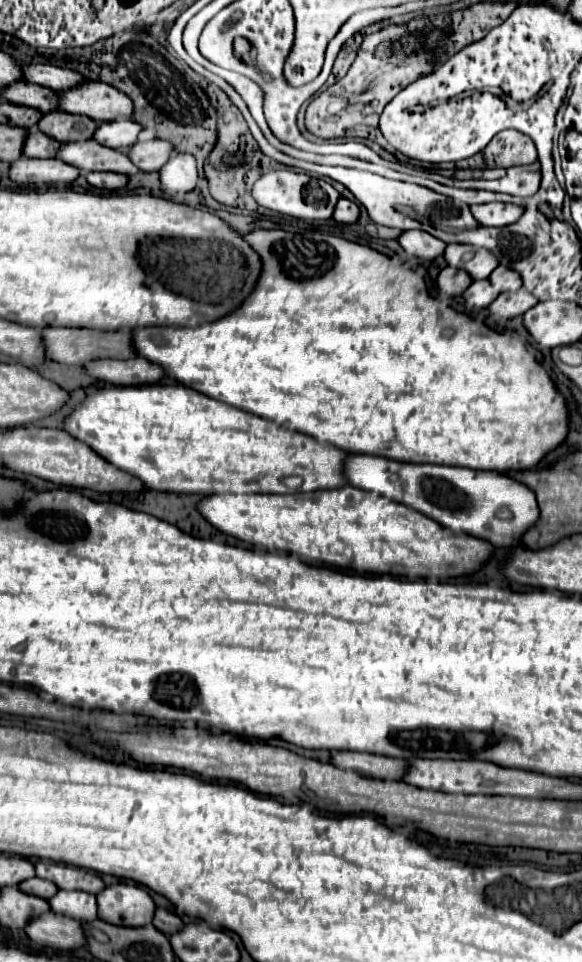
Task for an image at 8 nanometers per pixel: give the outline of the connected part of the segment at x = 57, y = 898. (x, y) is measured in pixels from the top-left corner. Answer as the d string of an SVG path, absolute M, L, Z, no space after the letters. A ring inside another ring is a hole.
M60 889L48 903L54 913L70 915L76 921L96 919L96 895L92 893Z

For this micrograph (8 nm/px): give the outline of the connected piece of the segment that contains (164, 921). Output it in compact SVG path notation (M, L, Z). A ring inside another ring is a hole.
M162 907L156 909L152 923L154 923L154 927L156 927L158 931L162 931L162 933L166 933L166 935L170 935L170 931L174 933L174 931L178 931L178 927L182 927L182 919L180 919L178 915L174 915L174 913L170 915L170 911L166 911L166 909L162 909Z

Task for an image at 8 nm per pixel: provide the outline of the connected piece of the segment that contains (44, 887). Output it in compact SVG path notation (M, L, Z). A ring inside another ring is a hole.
M40 877L26 879L18 887L20 887L20 891L30 893L30 895L36 895L36 897L42 897L42 899L50 899L50 895L54 895L54 891L58 891L58 887L54 887L52 881L40 879Z

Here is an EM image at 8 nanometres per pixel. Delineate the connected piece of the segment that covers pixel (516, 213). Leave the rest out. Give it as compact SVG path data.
M488 203L488 205L472 205L470 207L474 219L484 227L502 227L520 219L522 209L508 203Z

